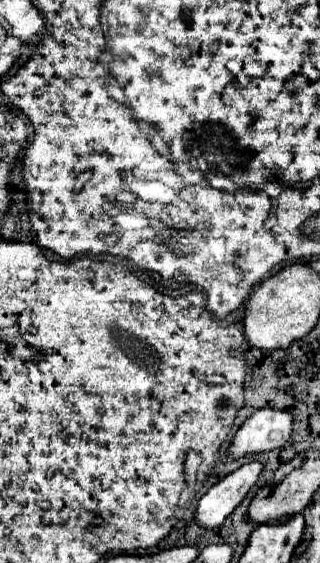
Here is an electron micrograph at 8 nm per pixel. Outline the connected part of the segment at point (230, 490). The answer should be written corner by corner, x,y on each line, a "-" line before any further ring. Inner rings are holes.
246,463
240,469
228,473
224,479
214,483
206,495
198,501
194,519
204,529
214,529
224,523
224,519
236,509
250,487
258,481
262,463

